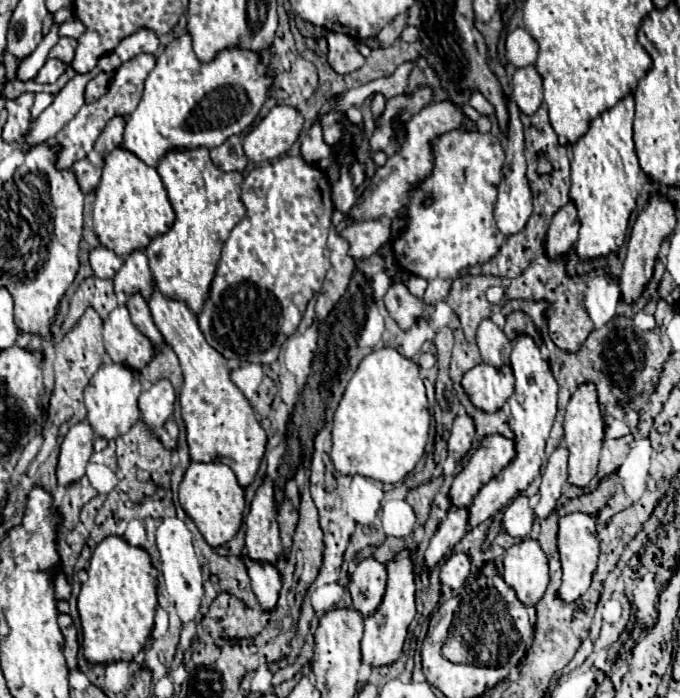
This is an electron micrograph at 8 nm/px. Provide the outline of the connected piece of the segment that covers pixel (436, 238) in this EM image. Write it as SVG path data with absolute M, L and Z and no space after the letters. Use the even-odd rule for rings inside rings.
M456 129L440 135L432 143L432 151L436 151L436 167L414 191L408 203L408 225L394 239L396 263L428 281L424 301L430 305L446 299L452 281L462 269L490 261L506 239L494 219L504 165L500 141L492 133ZM426 197L434 199L430 207L422 205Z

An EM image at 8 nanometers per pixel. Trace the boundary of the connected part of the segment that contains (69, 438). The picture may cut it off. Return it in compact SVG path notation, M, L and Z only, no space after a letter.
M80 421L76 423L76 427L70 427L68 435L64 437L64 443L60 445L60 461L56 471L58 483L70 485L82 479L88 459L92 455L94 437L96 435L88 421Z

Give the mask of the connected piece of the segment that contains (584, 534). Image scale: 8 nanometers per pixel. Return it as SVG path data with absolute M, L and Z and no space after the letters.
M570 513L560 517L558 521L558 551L560 551L560 561L562 561L562 587L560 587L560 597L566 603L576 601L582 597L592 581L592 573L598 563L600 547L596 539L596 529L594 529L594 519L586 513Z

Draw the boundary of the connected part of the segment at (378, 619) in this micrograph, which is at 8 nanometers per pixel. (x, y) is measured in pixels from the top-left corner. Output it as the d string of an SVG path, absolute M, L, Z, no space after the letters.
M414 547L400 549L392 559L388 559L386 567L388 567L388 585L386 585L384 599L376 609L376 615L370 615L364 621L362 661L372 667L390 665L400 657L402 645L408 633L408 625L416 615L416 573L414 573L416 549Z

